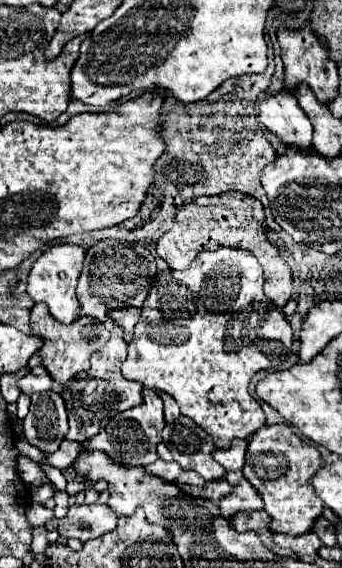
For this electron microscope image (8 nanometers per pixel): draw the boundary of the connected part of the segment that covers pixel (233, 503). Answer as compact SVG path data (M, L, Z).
M230 471L226 479L232 485L232 493L222 497L218 503L226 519L230 519L230 515L236 515L238 511L256 511L264 507L264 503L260 503L260 495L256 495L256 489L244 479L240 471L236 473Z

